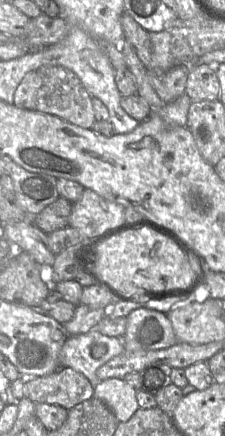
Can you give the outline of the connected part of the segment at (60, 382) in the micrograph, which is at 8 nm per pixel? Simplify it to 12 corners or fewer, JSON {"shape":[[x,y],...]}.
{"shape":[[72,368],[24,379],[24,397],[69,410],[94,387]]}

